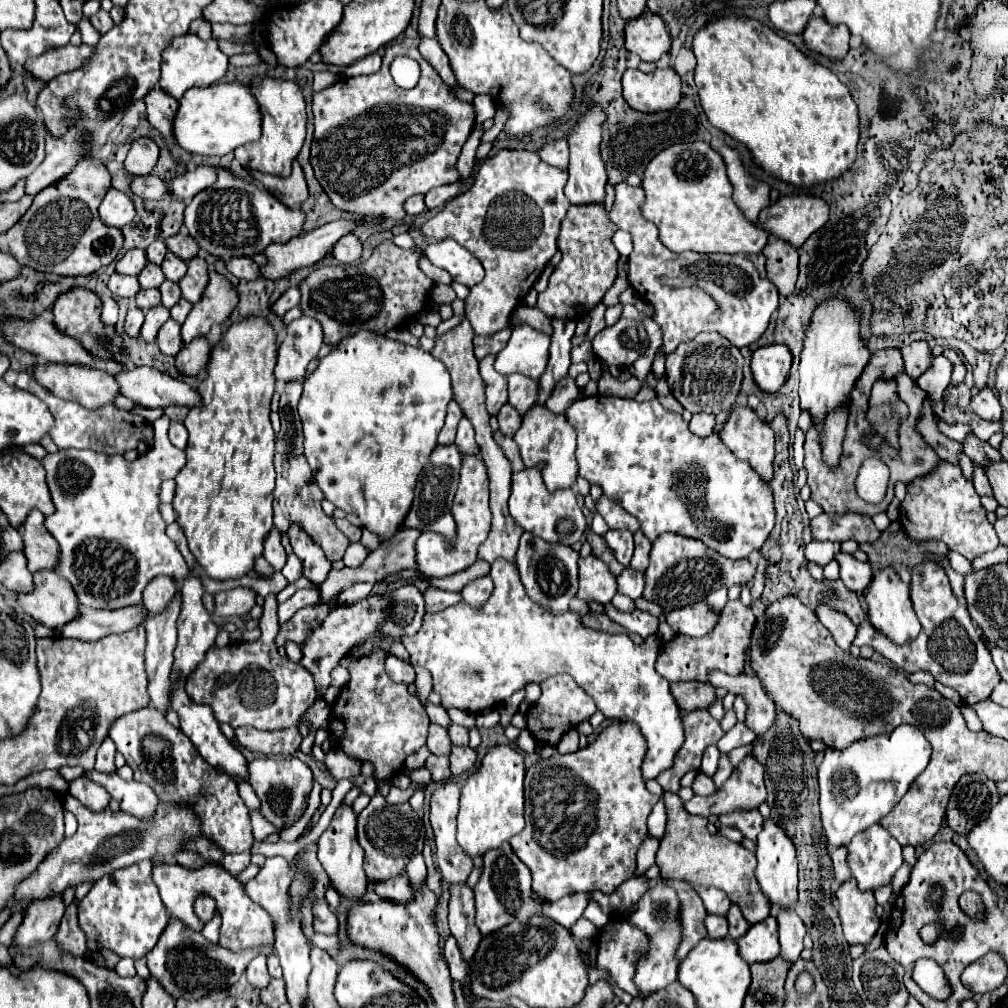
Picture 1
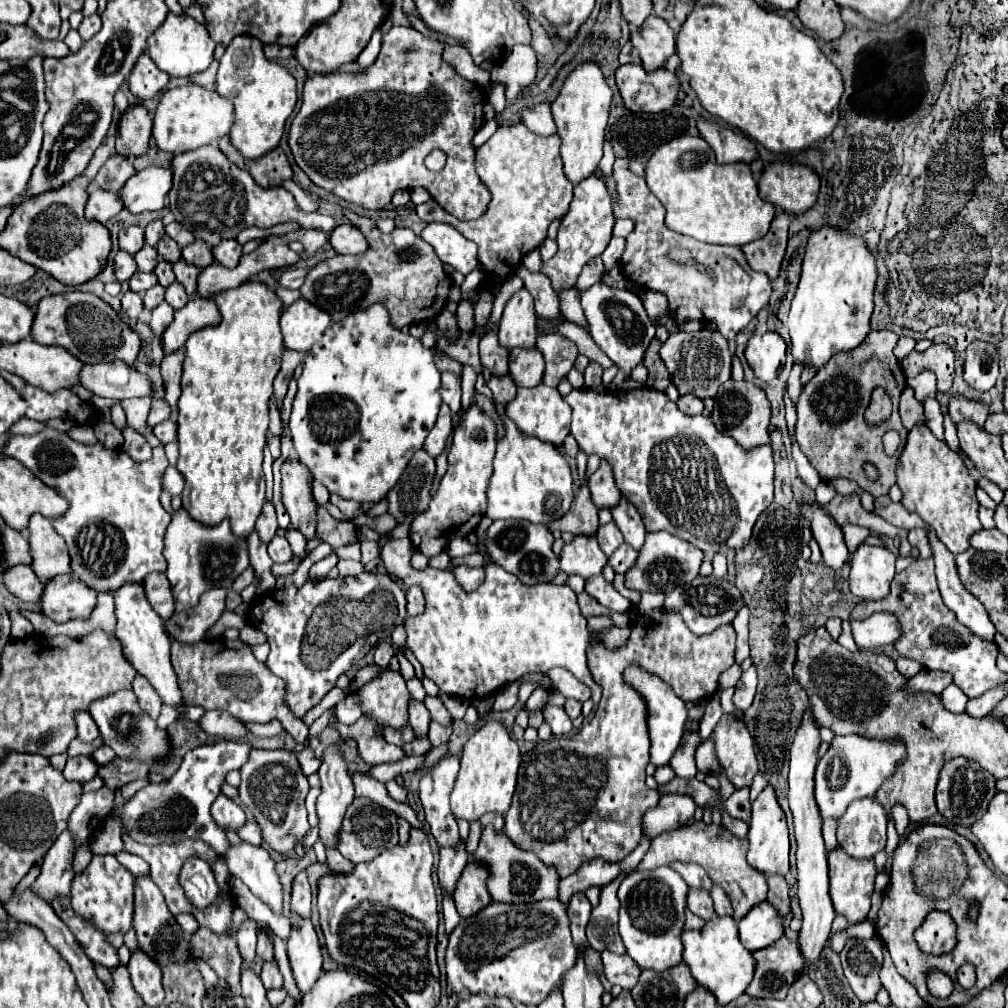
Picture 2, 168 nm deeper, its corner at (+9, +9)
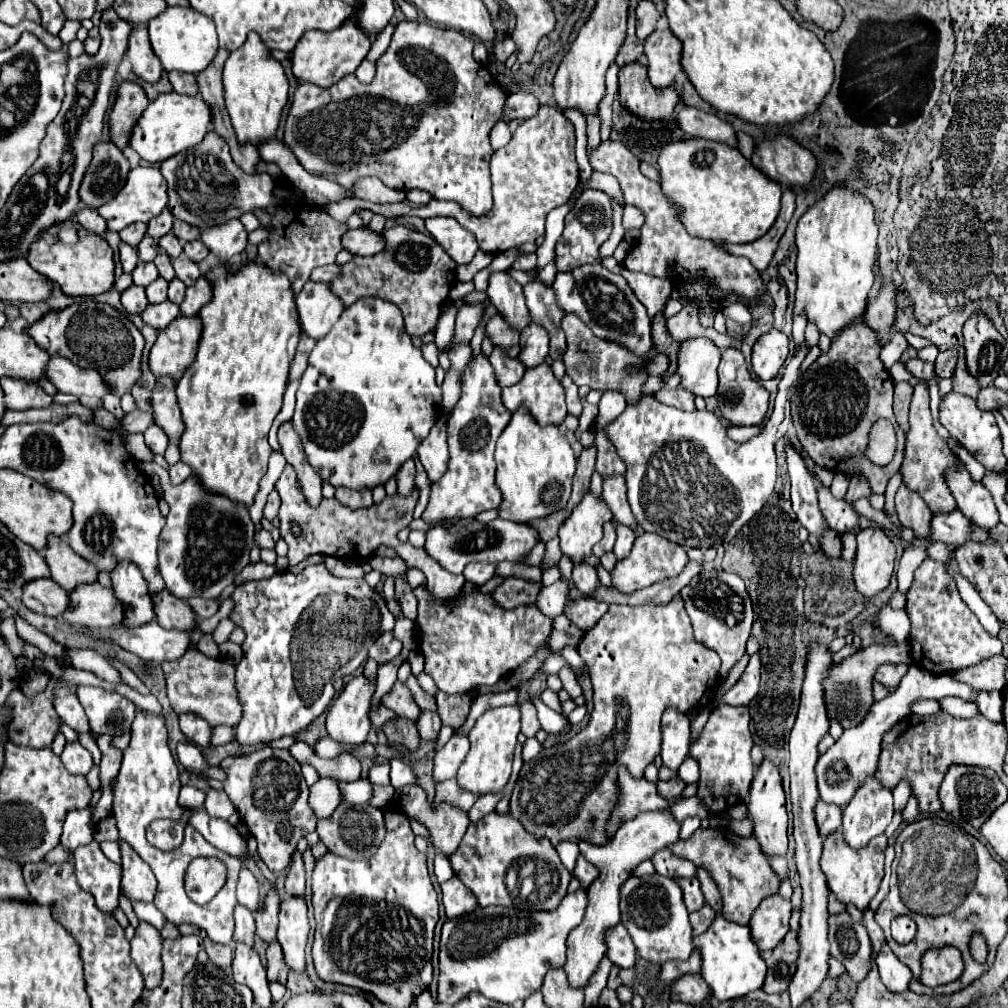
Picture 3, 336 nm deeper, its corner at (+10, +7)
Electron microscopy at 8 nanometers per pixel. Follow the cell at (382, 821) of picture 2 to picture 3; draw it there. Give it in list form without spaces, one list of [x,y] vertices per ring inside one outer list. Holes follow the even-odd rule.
[[[341,803],[331,817],[319,819],[317,821],[317,833],[319,839],[327,845],[327,849],[335,855],[341,857],[367,857],[373,855],[375,849],[381,845],[385,839],[385,823],[383,823],[383,811],[375,809],[371,805],[351,805],[351,803]]]

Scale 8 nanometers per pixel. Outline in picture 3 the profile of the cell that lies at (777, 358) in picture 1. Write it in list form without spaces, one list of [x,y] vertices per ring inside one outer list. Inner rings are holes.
[[[777,329],[761,335],[753,347],[753,371],[759,379],[773,379],[789,355],[789,337]]]

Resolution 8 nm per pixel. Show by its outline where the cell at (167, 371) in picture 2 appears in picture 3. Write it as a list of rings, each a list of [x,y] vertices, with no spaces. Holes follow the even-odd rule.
[[[169,377],[159,379],[153,389],[151,403],[155,411],[155,423],[165,431],[171,441],[177,441],[185,429],[185,423],[181,419],[181,411],[175,397],[175,381]]]

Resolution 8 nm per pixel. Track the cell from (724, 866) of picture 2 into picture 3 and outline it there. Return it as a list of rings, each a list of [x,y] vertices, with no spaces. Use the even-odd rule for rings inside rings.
[[[697,829],[687,841],[677,841],[669,849],[677,857],[683,857],[683,859],[687,859],[687,861],[691,861],[691,863],[695,863],[699,867],[705,867],[713,875],[713,879],[715,879],[721,895],[723,895],[723,911],[721,911],[721,915],[725,919],[733,921],[733,923],[745,923],[747,925],[751,915],[753,915],[753,911],[757,909],[757,905],[765,897],[777,893],[777,889],[779,889],[781,879],[773,873],[773,869],[769,865],[769,857],[765,857],[765,853],[761,853],[761,847],[757,845],[757,841],[755,839],[739,837],[739,835],[731,833],[729,829]]]

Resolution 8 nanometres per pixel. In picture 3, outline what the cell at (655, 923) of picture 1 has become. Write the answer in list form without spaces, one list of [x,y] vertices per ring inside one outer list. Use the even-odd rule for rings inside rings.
[[[657,873],[649,877],[631,877],[621,887],[621,923],[627,927],[637,953],[651,963],[665,963],[669,959],[685,961],[693,951],[689,913],[679,885],[669,877]]]

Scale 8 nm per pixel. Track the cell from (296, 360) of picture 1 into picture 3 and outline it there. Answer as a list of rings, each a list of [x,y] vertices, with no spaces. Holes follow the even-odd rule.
[[[307,281],[295,299],[301,329],[313,339],[327,335],[345,309],[345,305],[341,305],[341,299],[329,289],[329,283]]]

